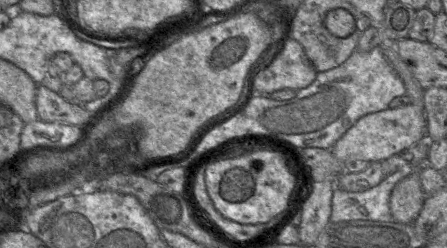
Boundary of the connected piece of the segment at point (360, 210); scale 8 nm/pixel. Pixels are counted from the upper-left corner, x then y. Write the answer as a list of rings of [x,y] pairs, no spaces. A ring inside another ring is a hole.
[[[404,166],[377,186],[364,192],[348,192],[336,187],[331,203],[330,222],[372,220],[393,222],[390,196],[395,185],[417,167]]]

